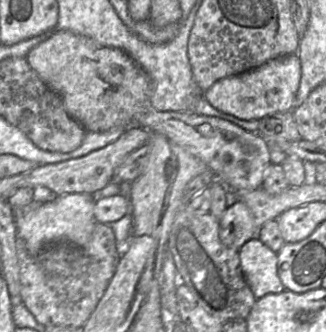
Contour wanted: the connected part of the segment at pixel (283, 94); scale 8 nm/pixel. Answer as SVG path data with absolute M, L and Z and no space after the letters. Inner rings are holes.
M297 53L271 59L240 74L216 81L203 93L211 106L244 120L260 120L278 113L294 110L294 98L301 78L301 64Z

